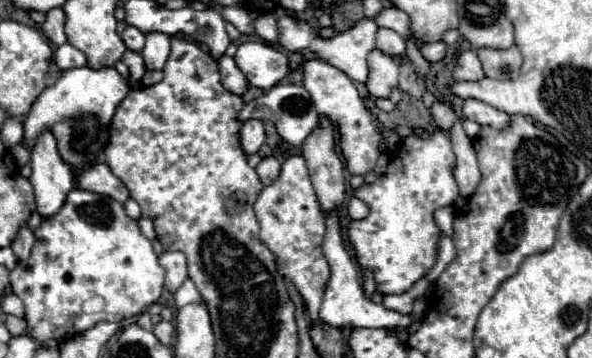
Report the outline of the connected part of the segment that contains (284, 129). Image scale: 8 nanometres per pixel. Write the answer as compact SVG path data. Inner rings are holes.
M275 85L263 97L247 103L237 115L237 119L241 123L247 119L253 119L253 117L271 119L277 127L277 133L283 137L283 141L287 141L293 147L301 147L305 143L305 139L311 135L311 131L315 131L319 127L319 113L315 111L315 107L311 103L309 91L299 85Z

